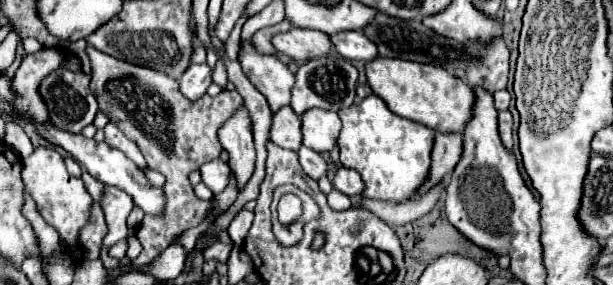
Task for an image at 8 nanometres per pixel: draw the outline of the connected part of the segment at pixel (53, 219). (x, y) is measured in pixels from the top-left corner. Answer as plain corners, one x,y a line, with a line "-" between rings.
36,148
32,156
28,156
24,160
24,168
22,168
22,178
26,184
28,194
34,198
36,208
40,212
40,216
52,226
56,228
56,232
60,234
60,242
64,246
64,254
72,260
72,262
80,262
84,260
84,248
80,244
80,230
88,224
90,220
90,206
92,206
92,196
88,194
82,178
74,178
66,172
64,166
64,158
52,150
52,148

